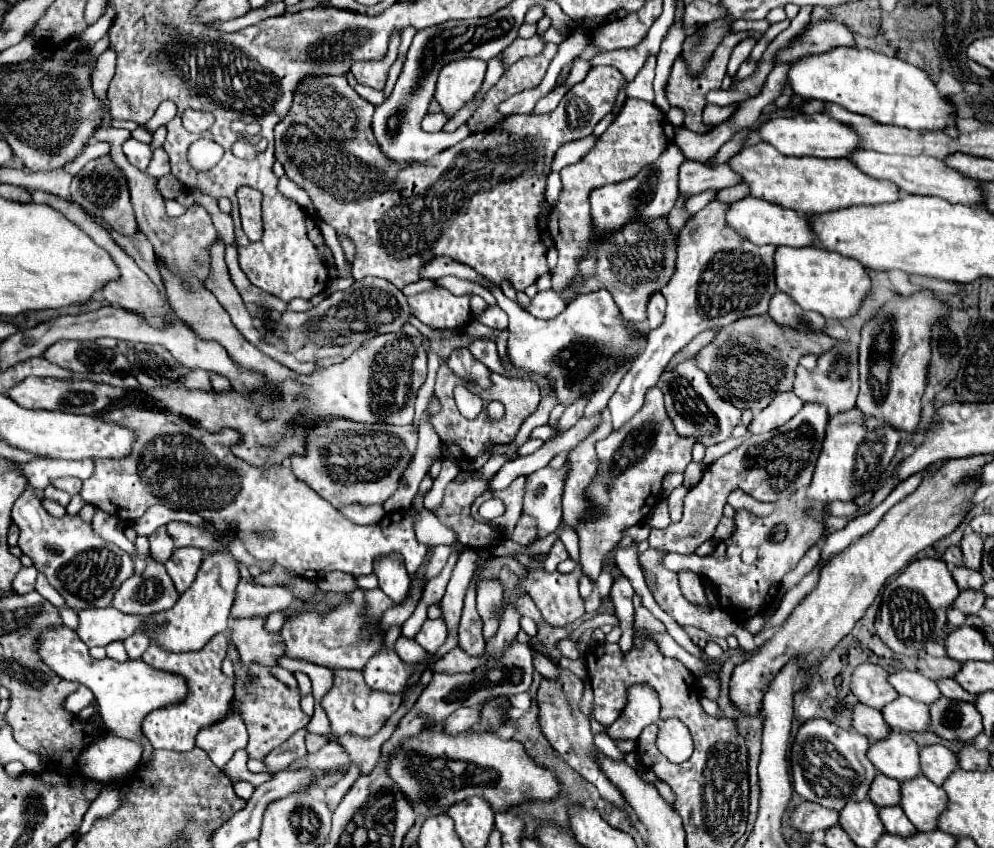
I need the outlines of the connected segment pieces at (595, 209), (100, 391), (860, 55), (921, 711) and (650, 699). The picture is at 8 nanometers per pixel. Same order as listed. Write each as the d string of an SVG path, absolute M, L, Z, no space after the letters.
M672 143L654 163L648 165L648 169L644 169L644 177L630 177L622 183L610 183L590 191L590 217L596 237L594 243L600 243L604 237L634 221L652 223L654 219L666 219L678 199L678 167L682 161L682 151Z
M26 377L16 387L8 389L8 397L14 399L24 409L48 409L48 411L66 411L74 415L96 415L106 409L112 399L118 399L126 391L110 385L98 385L92 381L64 381L54 377Z
M836 47L834 51L804 55L788 69L792 93L804 99L820 99L838 103L848 111L868 115L878 123L890 123L906 129L946 131L956 137L954 107L946 95L938 93L928 73L898 57L888 57L872 49Z
M898 697L882 709L884 721L906 733L924 733L930 731L930 707L926 703L918 703L910 697Z
M636 685L636 687L628 689L628 705L622 711L622 715L616 719L616 723L608 727L608 735L614 741L636 741L640 737L642 729L652 723L660 723L658 695L654 693L654 689L650 685Z

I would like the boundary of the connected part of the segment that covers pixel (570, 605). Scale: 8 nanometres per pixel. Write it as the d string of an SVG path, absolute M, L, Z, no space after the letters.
M540 565L528 573L528 579L524 581L522 589L530 593L530 597L534 599L536 607L547 623L553 627L566 627L584 615L584 599L580 597L580 591L578 591L580 577L582 577L582 571L578 569L574 569L572 573L558 573L558 571L546 573L544 567Z

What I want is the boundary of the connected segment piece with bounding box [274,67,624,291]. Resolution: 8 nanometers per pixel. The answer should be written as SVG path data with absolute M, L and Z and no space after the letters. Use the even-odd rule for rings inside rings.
M592 67L584 81L574 85L562 97L554 111L536 117L514 115L502 119L498 127L484 133L472 133L462 143L440 151L432 159L424 163L408 163L402 169L402 163L388 161L380 151L374 133L370 131L370 103L348 85L346 77L310 77L298 85L292 109L274 129L276 159L284 165L286 177L310 195L318 217L340 237L346 237L354 243L356 281L372 275L394 283L398 289L404 289L406 285L418 281L422 267L426 267L430 259L446 255L454 261L474 267L480 275L488 277L496 285L500 285L500 281L506 277L512 281L516 291L524 291L536 281L536 277L548 273L546 249L542 247L536 231L536 217L540 213L540 203L544 201L546 185L544 157L548 155L550 173L550 163L558 147L564 141L588 137L596 123L612 111L622 83L624 77L620 71L616 71L616 67ZM430 191L434 191L434 203L426 203L426 207L422 207L422 219L418 219L418 211L414 211L414 207L418 207L418 199L430 199ZM382 207L394 207L394 211L388 213L382 211Z

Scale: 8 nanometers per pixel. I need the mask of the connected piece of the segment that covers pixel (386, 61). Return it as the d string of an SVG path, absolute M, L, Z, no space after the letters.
M394 33L390 39L390 47L388 53L382 61L362 61L362 63L354 63L354 67L350 69L354 73L354 77L358 79L358 83L374 87L374 89L384 89L388 72L398 55L398 45L400 45L400 35Z

